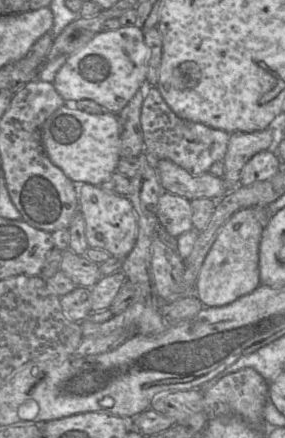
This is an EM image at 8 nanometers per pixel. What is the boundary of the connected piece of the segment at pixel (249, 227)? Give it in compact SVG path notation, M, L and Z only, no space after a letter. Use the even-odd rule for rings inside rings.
M266 208L241 209L220 229L203 261L195 284L195 295L204 307L228 305L253 292L260 285L259 245L269 216Z

